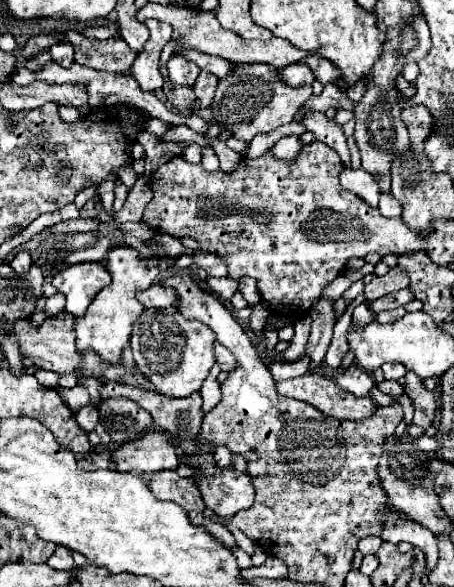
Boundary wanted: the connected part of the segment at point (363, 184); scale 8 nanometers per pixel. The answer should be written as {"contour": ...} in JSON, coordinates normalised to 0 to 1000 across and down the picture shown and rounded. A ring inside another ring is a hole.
{"contour":[[[753,288],[749,295],[749,315],[789,336],[797,336],[806,346],[819,353],[833,353],[833,336],[837,336],[837,319],[828,305],[802,291],[802,288]]]}

